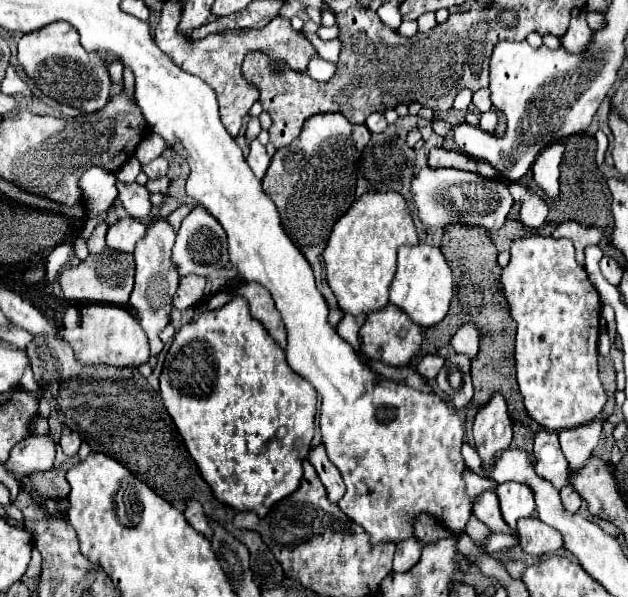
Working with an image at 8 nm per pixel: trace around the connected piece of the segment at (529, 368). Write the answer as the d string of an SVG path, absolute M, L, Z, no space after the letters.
M529 235L523 239L515 239L511 241L511 259L507 263L507 267L501 273L501 291L507 299L509 311L511 311L511 319L517 323L517 347L515 347L515 367L517 367L517 383L519 383L519 391L525 399L525 409L527 413L545 429L549 431L561 431L561 429L569 429L569 427L577 427L583 423L589 423L593 419L597 419L597 415L601 413L607 397L605 391L601 387L599 375L597 375L597 339L599 339L599 313L601 313L601 301L599 301L599 293L597 289L591 285L587 271L575 261L575 249L573 243L569 239L553 239L553 237L545 237L545 235Z

